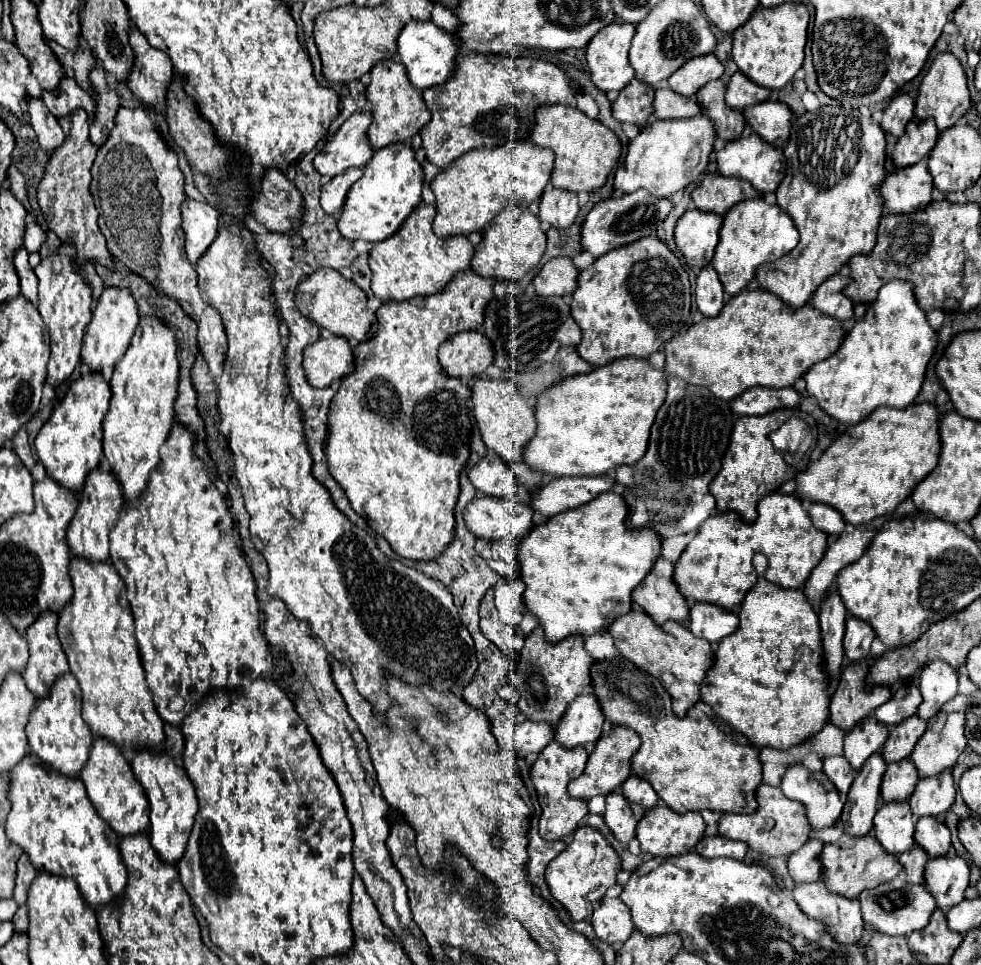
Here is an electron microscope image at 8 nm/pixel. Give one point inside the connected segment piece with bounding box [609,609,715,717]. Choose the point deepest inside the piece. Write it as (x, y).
(671, 650)

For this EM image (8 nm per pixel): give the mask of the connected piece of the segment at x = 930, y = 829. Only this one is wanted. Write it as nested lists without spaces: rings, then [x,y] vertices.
[[[937,817],[919,819],[915,825],[915,843],[919,843],[929,857],[939,857],[951,847],[951,831]]]

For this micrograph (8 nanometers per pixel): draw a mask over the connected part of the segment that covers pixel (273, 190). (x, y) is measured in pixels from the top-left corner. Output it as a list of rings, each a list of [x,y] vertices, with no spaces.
[[[269,169],[261,191],[251,203],[251,215],[273,233],[299,229],[303,219],[303,197],[293,181],[279,169]]]

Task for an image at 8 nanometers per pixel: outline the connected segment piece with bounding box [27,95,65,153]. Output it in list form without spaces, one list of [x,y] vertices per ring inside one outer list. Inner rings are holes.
[[[27,95],[27,113],[29,113],[29,123],[35,129],[41,147],[47,153],[55,151],[65,139],[57,117],[51,115],[47,107],[43,107],[43,101],[39,97],[31,97],[31,95]]]

